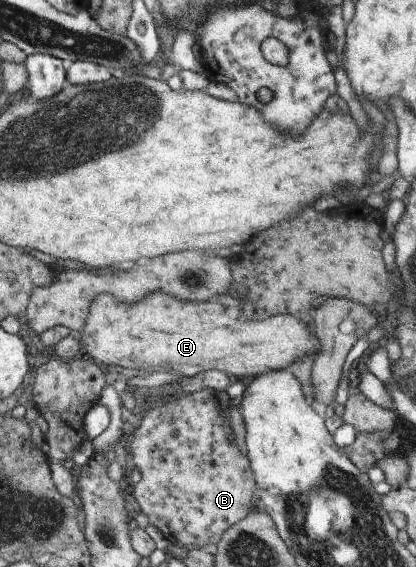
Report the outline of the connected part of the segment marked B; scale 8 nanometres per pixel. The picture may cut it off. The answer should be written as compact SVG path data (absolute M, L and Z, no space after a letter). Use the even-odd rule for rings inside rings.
M206 388L206 390L198 390L198 392L188 394L181 389L177 391L173 397L167 400L161 399L164 403L163 406L149 410L141 421L140 426L135 429L132 434L131 455L134 463L141 472L142 478L138 484L133 484L131 493L139 506L143 508L142 511L147 516L149 522L155 525L168 541L179 542L180 544L184 544L184 546L192 544L192 546L202 548L206 546L206 544L218 544L220 539L223 538L224 532L231 529L236 523L244 520L246 516L250 516L250 512L252 512L254 508L258 508L258 506L262 507L257 482L251 470L249 456L246 456L246 454L238 448L238 444L234 444L234 432L232 432L232 428L228 426L228 420L220 414L216 391L217 390Z

